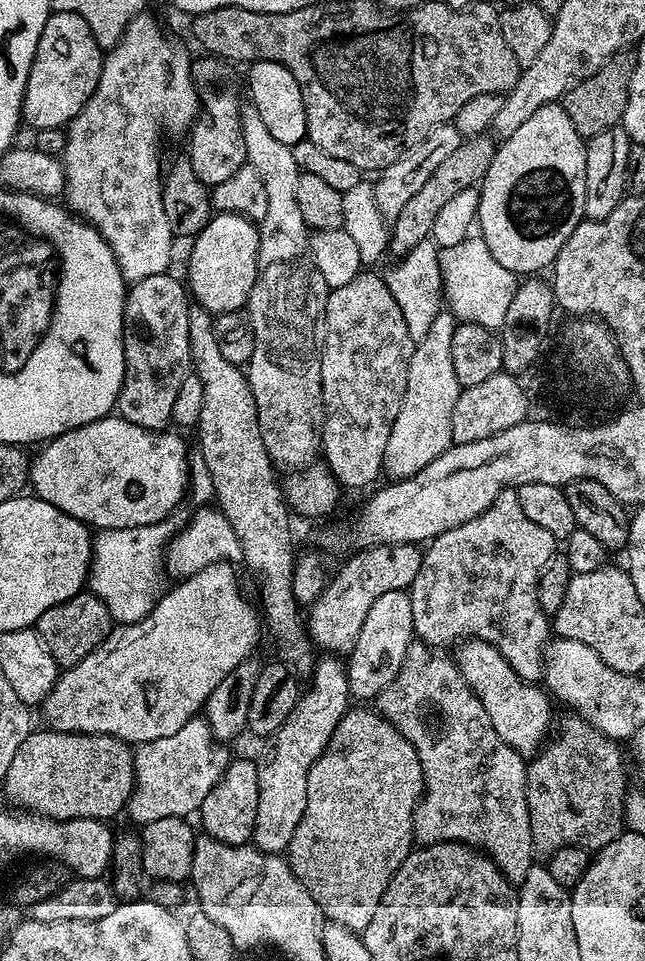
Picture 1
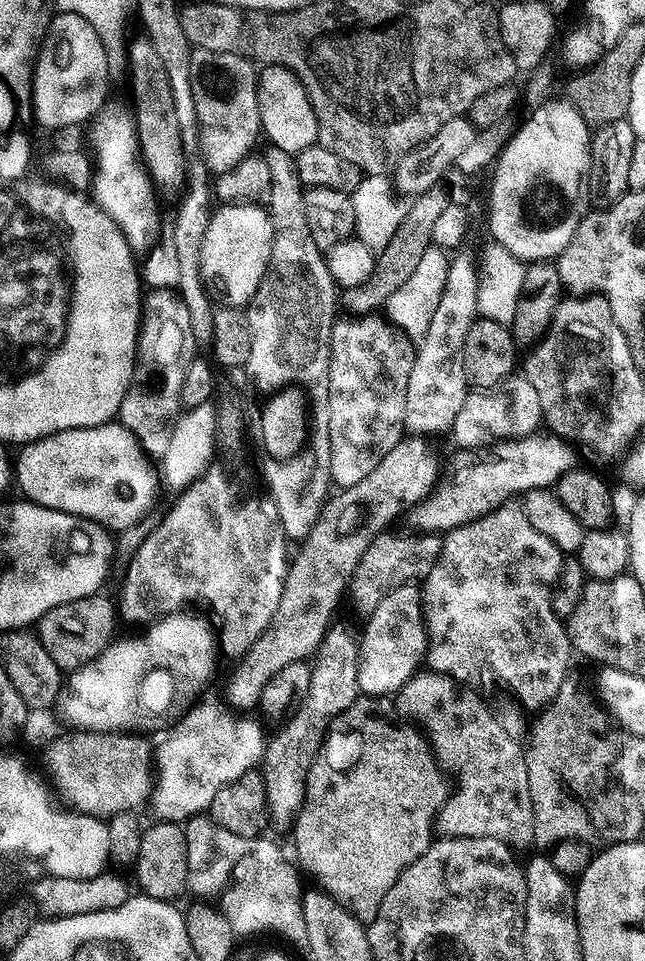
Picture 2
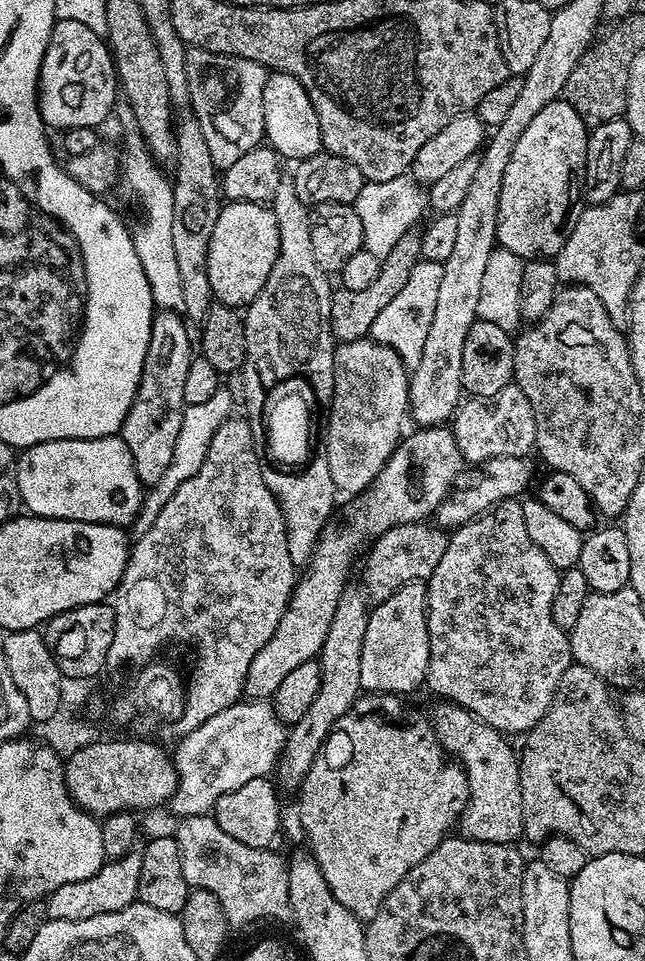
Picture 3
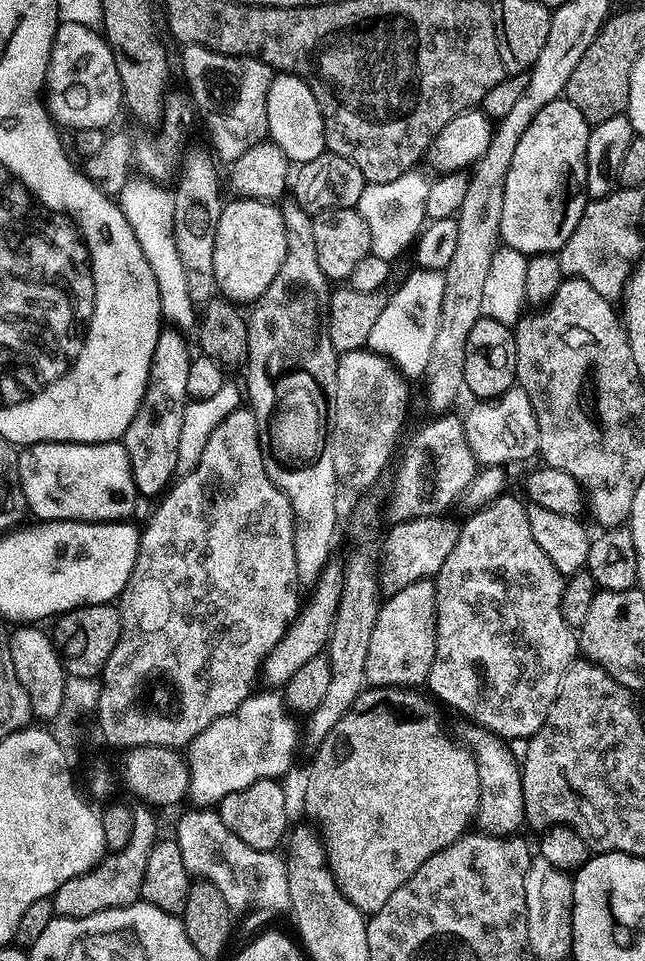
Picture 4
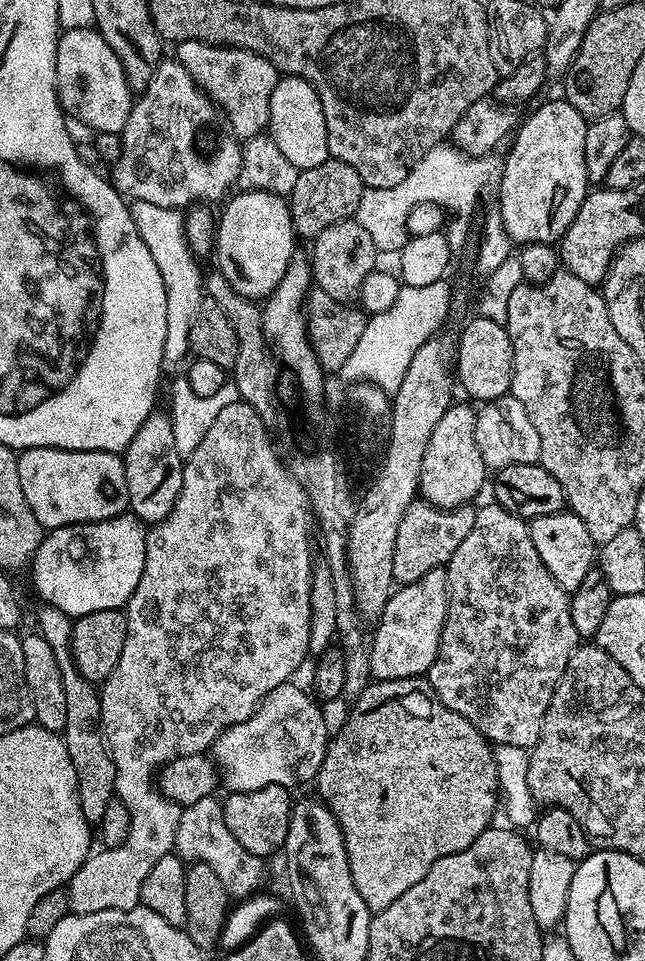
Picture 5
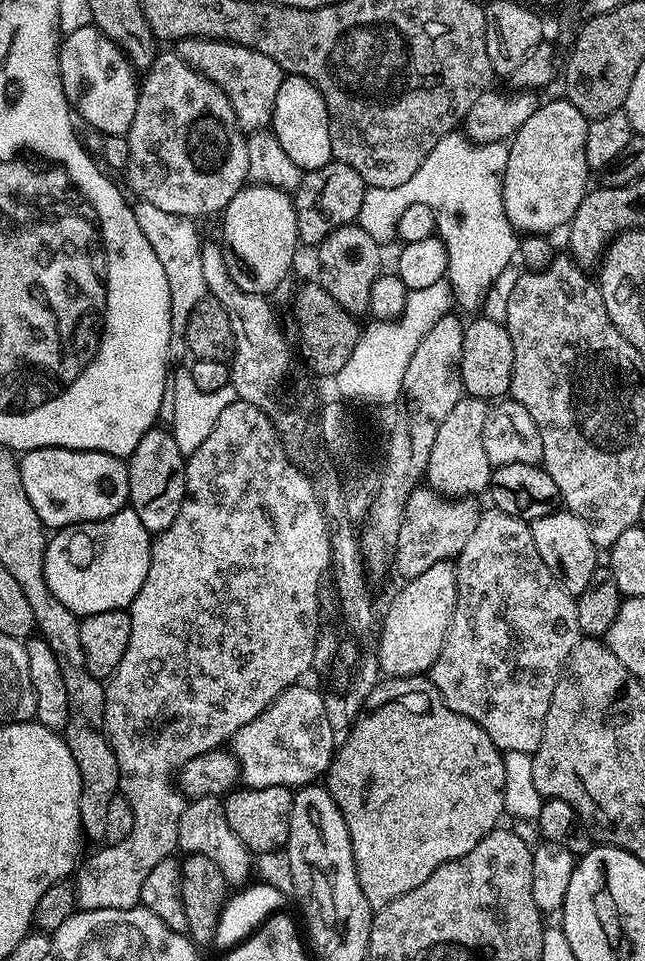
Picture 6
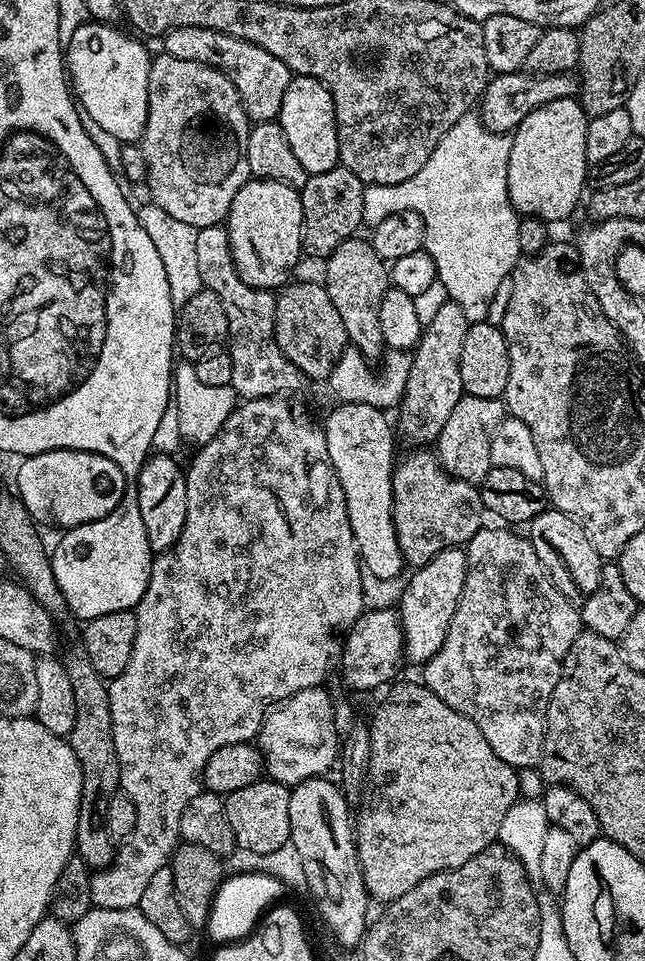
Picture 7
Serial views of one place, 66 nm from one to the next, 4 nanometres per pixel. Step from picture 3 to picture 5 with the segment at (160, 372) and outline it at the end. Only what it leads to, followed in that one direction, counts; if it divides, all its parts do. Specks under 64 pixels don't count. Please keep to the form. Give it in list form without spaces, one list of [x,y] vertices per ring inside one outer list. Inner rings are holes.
[[[153,410],[138,426],[138,434],[130,438],[130,446],[124,449],[122,459],[126,470],[128,508],[131,515],[144,521],[145,525],[160,524],[174,510],[184,481],[184,461],[174,442],[172,417],[167,411]]]

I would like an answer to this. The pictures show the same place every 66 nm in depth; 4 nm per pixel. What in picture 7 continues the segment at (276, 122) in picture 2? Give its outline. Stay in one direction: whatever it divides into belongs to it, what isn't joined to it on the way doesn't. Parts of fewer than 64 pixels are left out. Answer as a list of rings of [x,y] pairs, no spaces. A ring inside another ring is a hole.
[[[293,75],[290,86],[286,86],[286,94],[282,98],[282,110],[278,123],[282,126],[282,134],[286,134],[286,142],[290,142],[290,150],[294,150],[298,162],[302,162],[302,170],[306,170],[309,176],[322,174],[340,164],[334,98],[330,98],[330,90],[326,90],[326,86],[322,86],[318,78]]]

